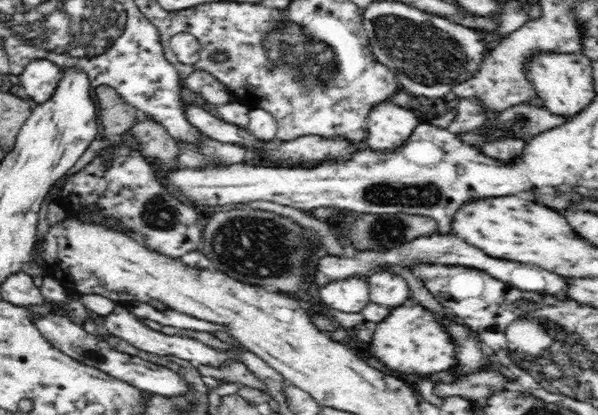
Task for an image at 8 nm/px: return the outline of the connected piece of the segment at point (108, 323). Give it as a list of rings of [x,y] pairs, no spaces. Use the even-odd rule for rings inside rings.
[[[116,305],[113,313],[99,317],[99,319],[101,321],[101,325],[105,325],[105,329],[107,329],[107,333],[109,335],[114,335],[119,339],[123,339],[123,341],[126,341],[129,345],[149,354],[174,356],[178,359],[191,362],[195,367],[198,365],[223,367],[223,365],[225,365],[225,361],[228,359],[225,352],[219,353],[219,351],[216,351],[209,345],[201,343],[191,337],[183,337],[177,334],[166,335],[160,331],[149,328],[147,325],[143,324],[143,322],[140,322],[124,305]]]

